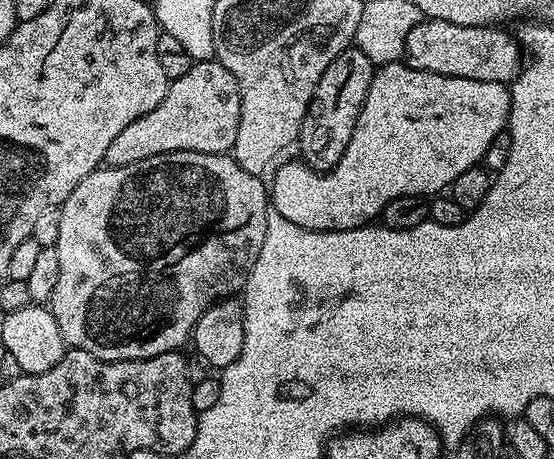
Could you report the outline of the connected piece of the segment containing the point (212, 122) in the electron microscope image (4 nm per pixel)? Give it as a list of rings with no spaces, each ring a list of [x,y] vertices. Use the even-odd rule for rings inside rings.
[[[194,61],[184,77],[170,80],[170,90],[152,113],[132,121],[108,145],[105,162],[111,167],[132,165],[144,161],[144,157],[173,151],[224,155],[233,152],[236,129],[240,129],[240,89],[236,77],[220,62]]]

